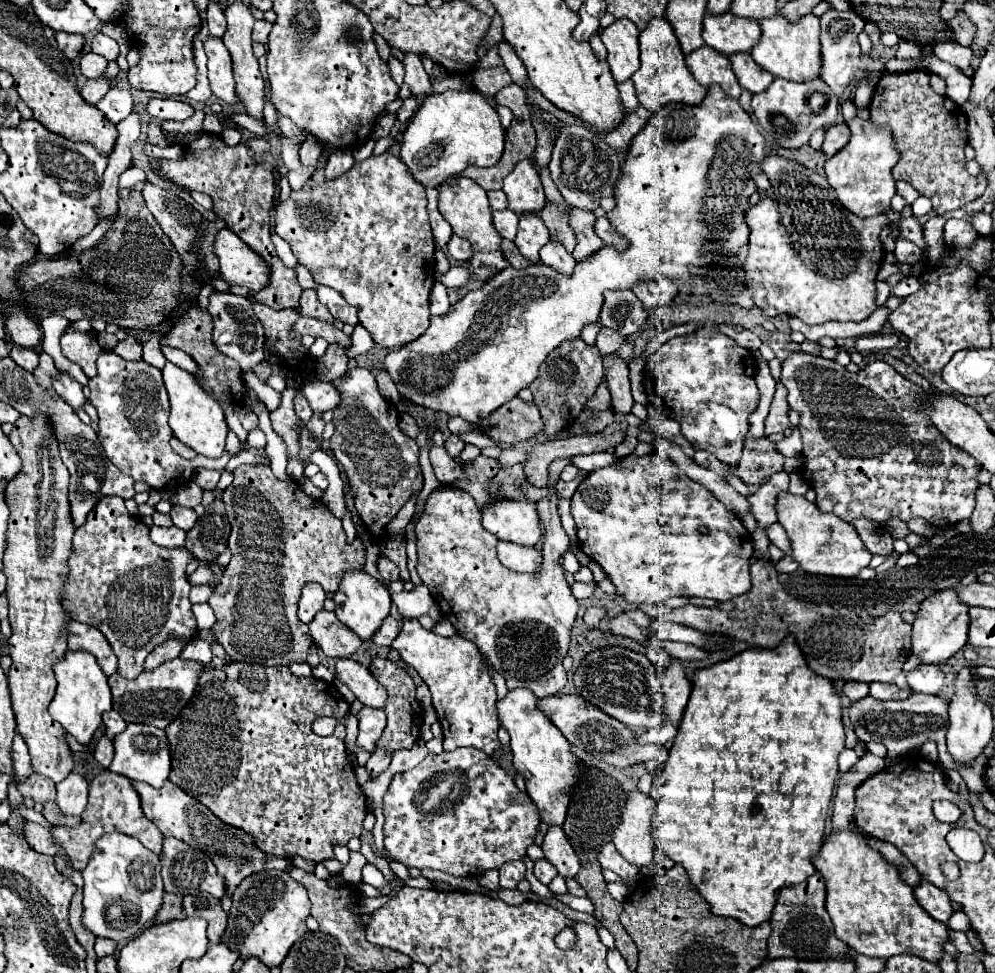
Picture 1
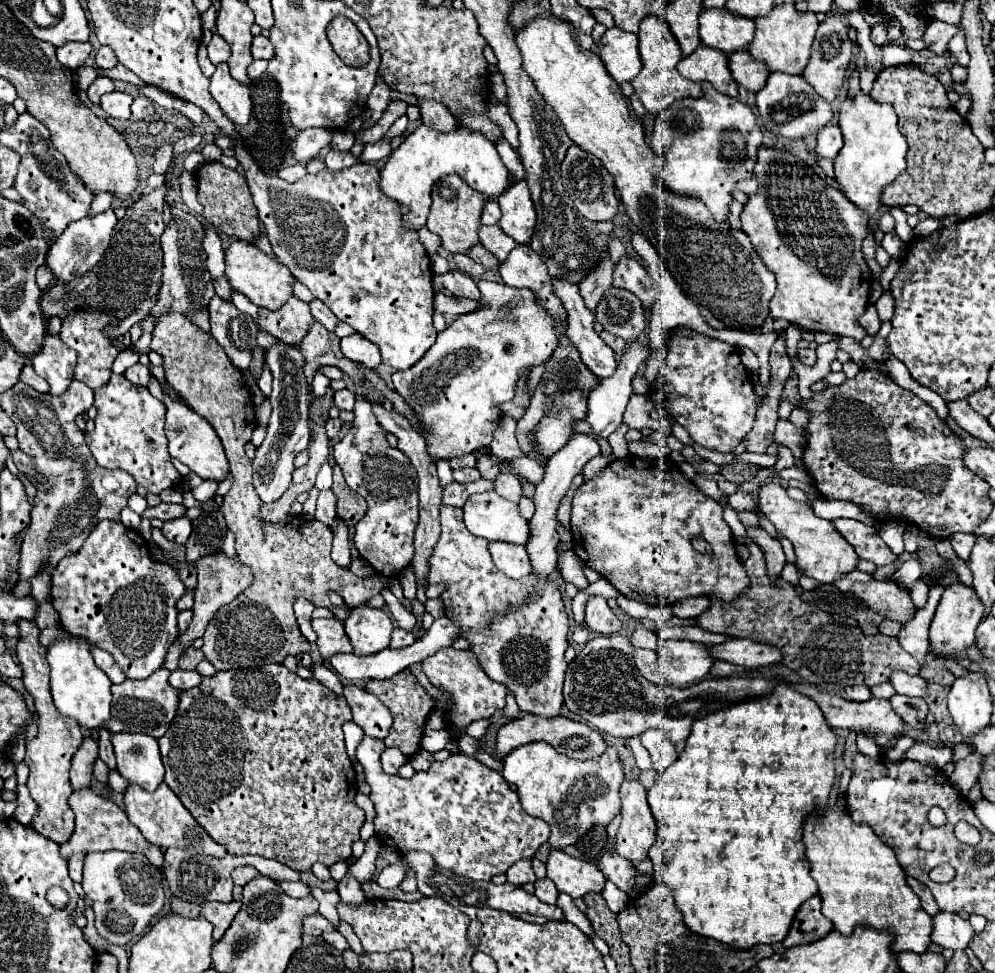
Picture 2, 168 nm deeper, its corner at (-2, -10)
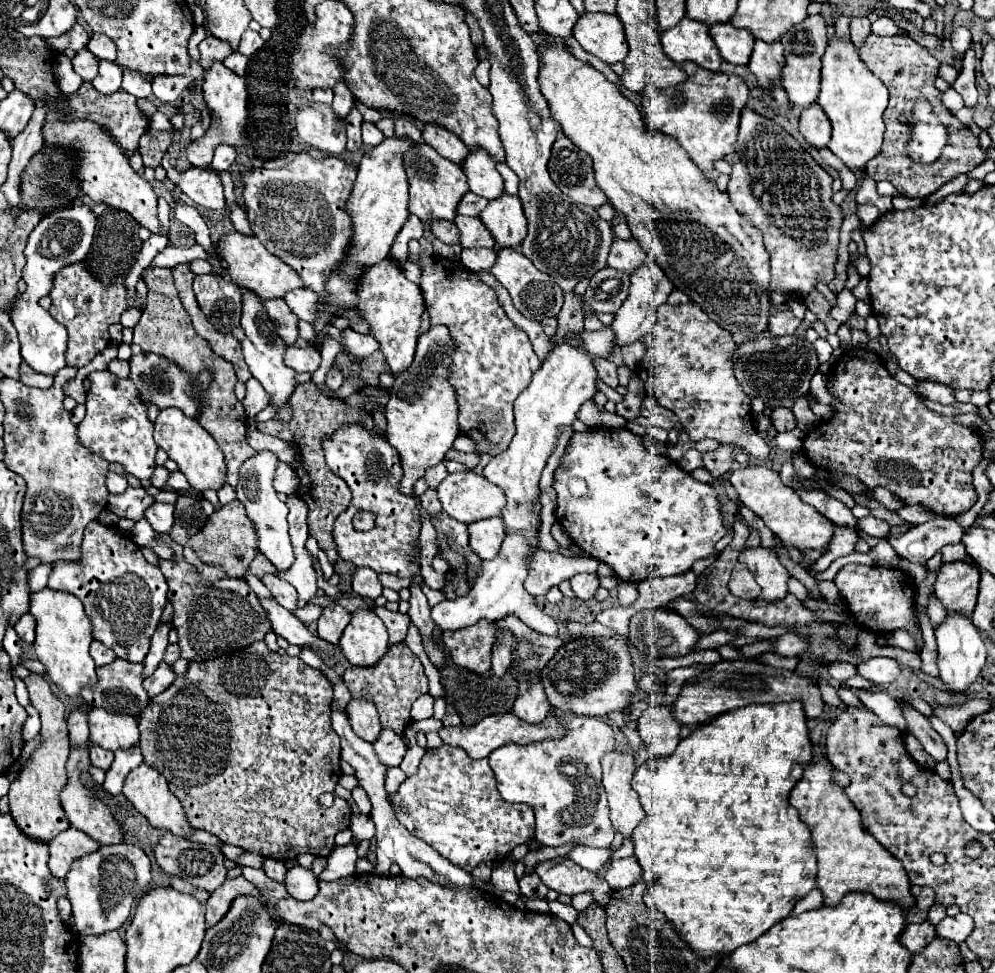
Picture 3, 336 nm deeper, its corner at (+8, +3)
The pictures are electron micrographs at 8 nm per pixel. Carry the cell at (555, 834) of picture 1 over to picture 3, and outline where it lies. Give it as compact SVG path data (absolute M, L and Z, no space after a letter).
M564 857L542 861L540 865L536 865L534 873L544 881L548 889L556 893L564 893L570 897L578 893L592 893L594 903L600 907L606 907L612 897L613 890L606 881Z

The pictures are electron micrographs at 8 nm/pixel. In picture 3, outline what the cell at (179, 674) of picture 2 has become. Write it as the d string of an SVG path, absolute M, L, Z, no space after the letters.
M162 663L160 669L156 669L156 673L154 673L152 677L148 677L148 679L142 681L142 685L144 685L148 697L152 699L152 697L156 697L158 693L162 693L174 679L176 679L176 675L174 675L172 667L166 665L166 663Z

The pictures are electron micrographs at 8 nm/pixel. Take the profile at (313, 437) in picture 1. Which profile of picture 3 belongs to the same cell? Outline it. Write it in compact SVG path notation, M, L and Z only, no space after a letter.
M238 501L224 505L218 513L208 517L206 525L184 545L184 559L192 563L200 577L206 581L218 581L224 577L242 577L244 569L252 563L256 555L256 535L252 533L252 525L248 525L248 517L244 507Z

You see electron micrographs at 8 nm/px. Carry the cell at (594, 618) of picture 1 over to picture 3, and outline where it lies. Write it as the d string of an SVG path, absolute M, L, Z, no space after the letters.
M578 573L578 575L574 575L570 579L570 585L572 585L576 597L582 599L582 601L592 599L594 593L596 593L596 589L600 587L598 575L594 575L594 573Z

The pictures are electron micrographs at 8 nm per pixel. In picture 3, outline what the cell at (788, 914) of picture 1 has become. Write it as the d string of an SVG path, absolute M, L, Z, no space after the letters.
M812 889L804 899L800 899L794 907L794 913L804 913L804 911L810 911L810 909L818 909L822 907L824 903L824 897L822 897L822 891L820 889Z

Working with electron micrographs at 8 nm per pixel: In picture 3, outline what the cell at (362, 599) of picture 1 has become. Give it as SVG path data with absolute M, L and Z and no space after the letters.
M354 611L338 645L352 667L374 667L388 651L388 631L374 611Z

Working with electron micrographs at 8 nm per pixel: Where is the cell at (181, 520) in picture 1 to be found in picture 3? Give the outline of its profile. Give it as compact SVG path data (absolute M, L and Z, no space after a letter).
M152 503L146 511L144 511L146 521L158 531L158 533L170 533L172 525L174 525L174 505L166 505L166 503Z

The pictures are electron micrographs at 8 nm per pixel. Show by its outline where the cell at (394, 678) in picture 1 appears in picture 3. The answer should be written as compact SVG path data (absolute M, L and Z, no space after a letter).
M406 643L390 645L388 657L384 657L384 661L380 661L380 665L376 665L376 669L352 669L350 667L342 675L342 679L348 685L348 691L352 697L360 697L360 699L376 703L382 727L388 727L400 735L404 733L406 725L410 723L412 703L420 695L428 693L428 677L424 673L424 667L422 667L420 659L408 649Z

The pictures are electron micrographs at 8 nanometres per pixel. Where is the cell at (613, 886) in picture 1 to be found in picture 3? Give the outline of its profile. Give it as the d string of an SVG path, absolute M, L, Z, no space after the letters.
M576 845L564 857L574 861L578 865L582 865L583 868L598 873L604 867L604 863L612 857L612 853L614 853L612 849L594 849L594 847Z

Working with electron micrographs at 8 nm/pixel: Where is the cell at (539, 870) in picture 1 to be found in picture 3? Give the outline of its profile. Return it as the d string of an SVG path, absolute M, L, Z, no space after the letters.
M536 873L524 875L518 881L518 885L520 885L520 893L524 893L524 897L528 897L528 899L544 899L548 893L548 887L540 881L540 877Z

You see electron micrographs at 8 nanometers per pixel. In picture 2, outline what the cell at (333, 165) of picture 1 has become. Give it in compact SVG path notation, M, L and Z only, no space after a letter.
M330 150L328 156L324 158L326 166L330 172L342 172L344 168L354 166L358 160L350 154L350 152L338 152L338 150Z

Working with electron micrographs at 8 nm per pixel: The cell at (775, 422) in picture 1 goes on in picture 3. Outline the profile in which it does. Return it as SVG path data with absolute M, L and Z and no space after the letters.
M780 407L780 409L774 409L772 423L774 423L774 427L778 431L790 431L790 429L796 427L796 417L794 417L794 413L790 409Z

